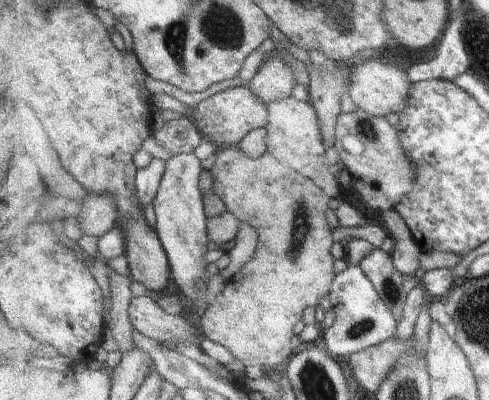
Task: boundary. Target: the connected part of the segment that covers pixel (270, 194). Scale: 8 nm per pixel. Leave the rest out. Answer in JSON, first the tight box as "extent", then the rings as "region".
{"extent":[200,145,336,371],"region":[[[238,145],[219,149],[211,171],[216,179],[216,195],[227,211],[258,231],[259,245],[251,261],[226,282],[224,290],[210,297],[200,325],[203,335],[227,347],[245,366],[259,365],[271,371],[291,357],[293,331],[295,325],[303,321],[304,311],[309,306],[317,307],[321,298],[330,294],[336,276],[335,259],[331,255],[333,231],[326,216],[331,197],[296,169],[283,163],[279,165],[279,159],[269,151],[261,159],[249,159]]]}

